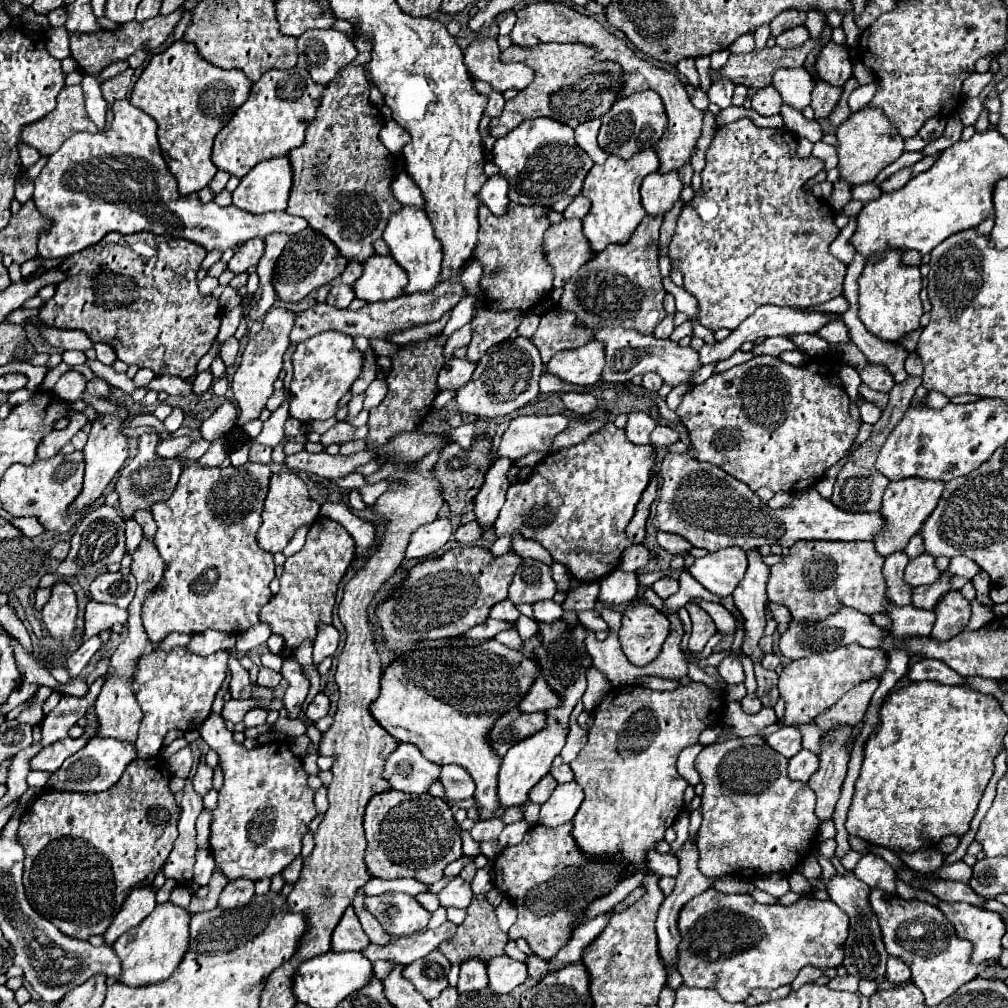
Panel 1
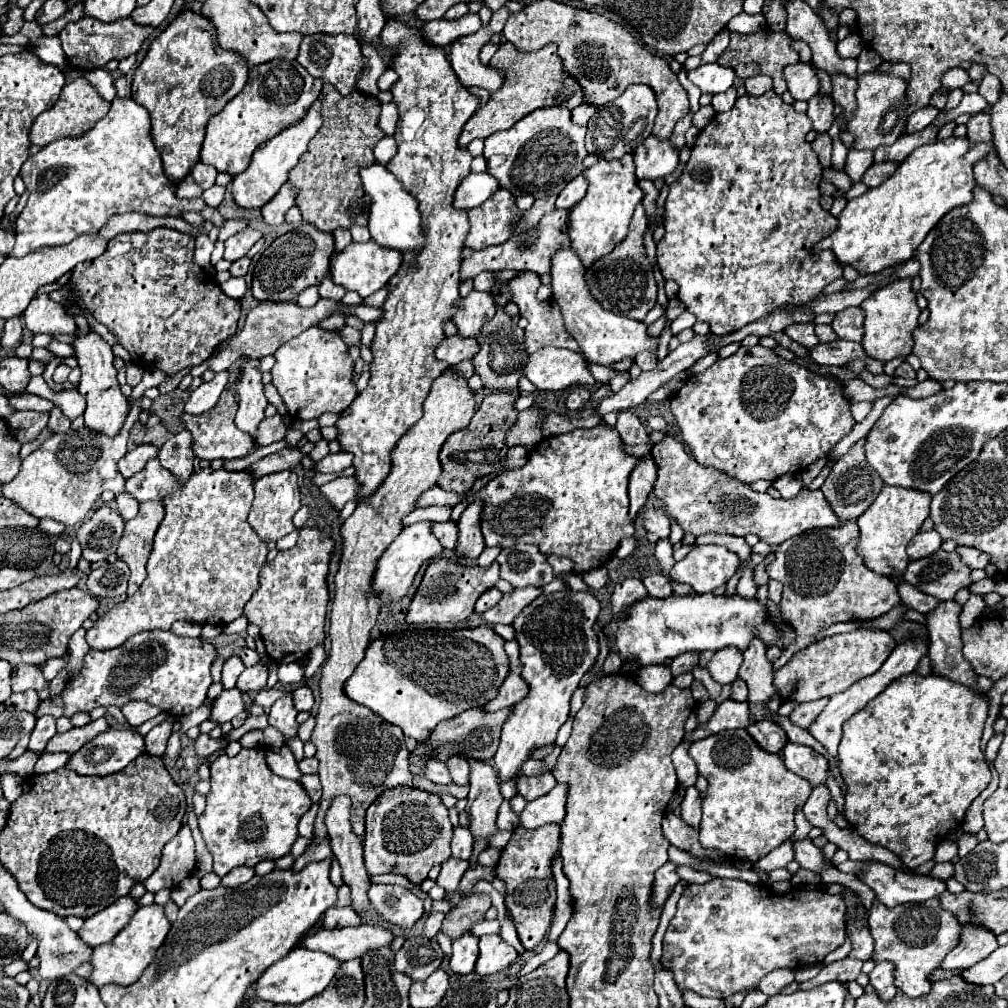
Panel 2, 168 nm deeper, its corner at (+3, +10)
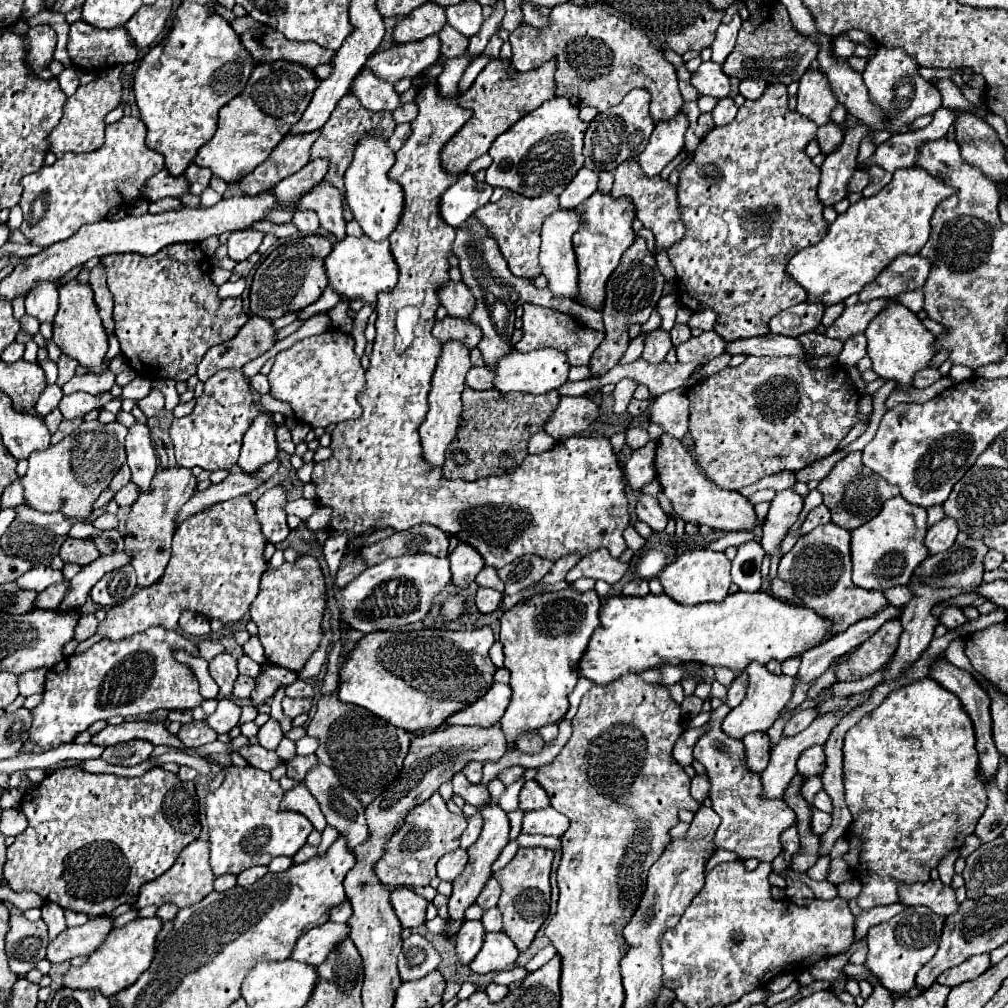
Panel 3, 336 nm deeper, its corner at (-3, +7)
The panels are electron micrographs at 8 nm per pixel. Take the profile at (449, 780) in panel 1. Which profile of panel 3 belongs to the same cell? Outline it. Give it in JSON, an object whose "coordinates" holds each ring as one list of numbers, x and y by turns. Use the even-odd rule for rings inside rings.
{"coordinates":[[468,762,462,772,464,772,464,776,468,778,468,782,478,784,480,778,482,778,482,764,480,764,480,762]]}

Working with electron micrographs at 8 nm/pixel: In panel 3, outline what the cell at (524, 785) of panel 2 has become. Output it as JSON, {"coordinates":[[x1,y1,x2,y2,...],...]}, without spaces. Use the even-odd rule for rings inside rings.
{"coordinates":[[528,780,524,782,522,790,520,790,520,810,540,810,540,808,548,808,548,794,546,790,536,782,536,780]]}

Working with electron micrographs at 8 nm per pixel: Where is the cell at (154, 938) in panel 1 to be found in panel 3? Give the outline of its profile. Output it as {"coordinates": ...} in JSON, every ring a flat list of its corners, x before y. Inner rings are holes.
{"coordinates":[[154,916,154,918,138,918,134,922,128,922,122,928,112,930,110,936,106,938,108,942,104,942,104,946,100,946,100,950,90,954,88,962,84,966,70,968,64,974,64,986,80,988,80,990,100,990,106,998,112,998,120,990,132,986,140,978,140,974,144,974,144,970,148,970,148,966,156,954,156,938,162,928,164,928,162,918]]}

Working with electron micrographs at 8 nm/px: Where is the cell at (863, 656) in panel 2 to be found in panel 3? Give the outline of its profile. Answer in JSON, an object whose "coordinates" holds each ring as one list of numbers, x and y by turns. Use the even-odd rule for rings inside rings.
{"coordinates":[[898,620,886,622,880,630,876,630,872,638,862,642,860,648,854,648,852,652,832,660,836,680,838,682,860,680,884,668,892,658,892,654,896,652,900,632,902,632,902,626]]}

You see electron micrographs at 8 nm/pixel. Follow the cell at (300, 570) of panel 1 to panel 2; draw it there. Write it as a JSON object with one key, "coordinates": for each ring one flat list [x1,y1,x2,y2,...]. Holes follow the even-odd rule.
{"coordinates":[[300,529,298,541,288,551,278,551,274,561,266,561,260,571,260,587,252,595,252,599,244,607,244,617,250,625,260,627,260,637,264,641,268,657,278,665,298,663,302,661,314,647,324,643,324,619,326,619,326,605,328,605,328,561,334,549,334,541,324,537,320,529]]}

